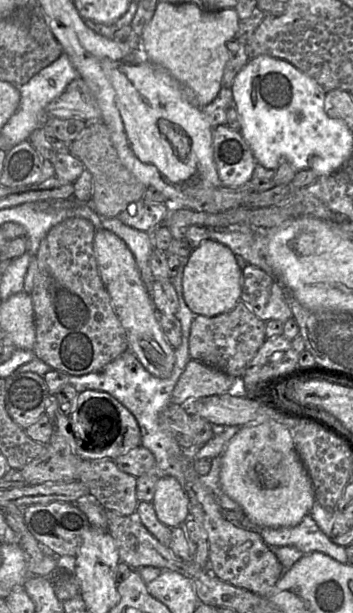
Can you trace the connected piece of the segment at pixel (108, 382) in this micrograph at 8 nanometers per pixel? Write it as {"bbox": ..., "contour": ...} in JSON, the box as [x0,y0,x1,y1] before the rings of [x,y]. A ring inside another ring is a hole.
{"bbox":[65,257,200,498],"contour":[[[188,257],[180,258],[180,260],[181,265],[178,274],[174,278],[170,279],[175,287],[178,297],[179,308],[176,316],[181,323],[182,330],[181,344],[174,350],[175,363],[171,375],[164,379],[155,377],[145,369],[130,349],[121,354],[115,360],[108,363],[99,371],[80,376],[70,375],[67,373],[65,373],[65,375],[69,379],[69,383],[73,385],[79,393],[85,390],[103,391],[110,394],[121,404],[123,404],[136,418],[141,431],[141,443],[154,455],[156,470],[161,473],[161,476],[172,476],[176,478],[189,498],[190,489],[181,469],[181,460],[182,457],[194,457],[196,460],[196,453],[198,450],[184,450],[176,441],[172,433],[163,428],[159,423],[159,413],[170,404],[172,391],[186,365],[191,360],[189,354],[191,325],[194,318],[196,316],[200,316],[194,314],[185,302],[183,296],[183,271]]]}

